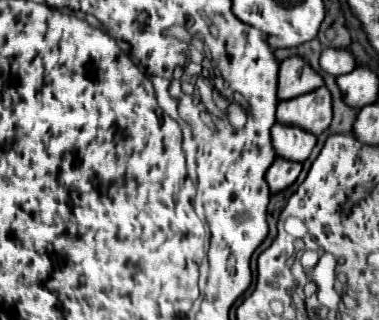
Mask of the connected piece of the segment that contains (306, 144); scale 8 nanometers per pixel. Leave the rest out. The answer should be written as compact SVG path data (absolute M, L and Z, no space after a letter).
M276 122L272 126L272 146L278 158L286 158L292 162L304 162L316 144L316 136Z

